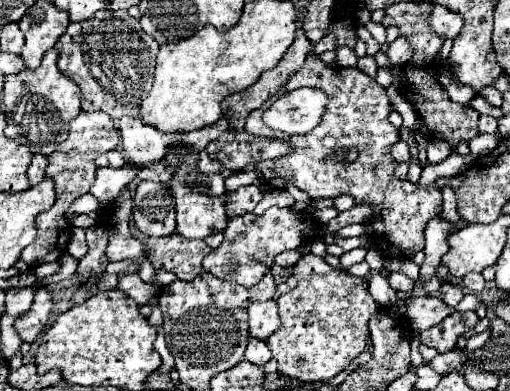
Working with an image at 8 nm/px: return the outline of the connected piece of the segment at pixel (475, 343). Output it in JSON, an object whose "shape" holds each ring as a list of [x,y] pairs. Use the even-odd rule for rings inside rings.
{"shape":[[[483,331],[483,333],[475,335],[475,337],[471,337],[471,339],[467,341],[467,347],[465,347],[465,351],[467,351],[467,353],[475,353],[477,349],[481,349],[481,347],[485,345],[487,337],[489,337],[489,331]]]}

